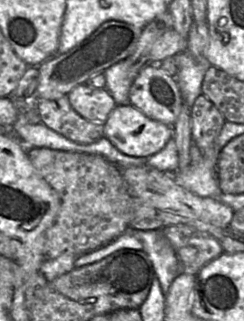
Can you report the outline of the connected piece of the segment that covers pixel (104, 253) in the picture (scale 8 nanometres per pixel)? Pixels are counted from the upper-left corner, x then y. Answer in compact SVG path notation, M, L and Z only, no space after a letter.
M127 227L125 231L111 243L94 251L79 255L74 267L82 267L95 263L119 251L120 249L144 250L153 266L154 276L159 279L164 295L168 292L173 280L179 274L180 260L176 251L162 229L140 230Z

